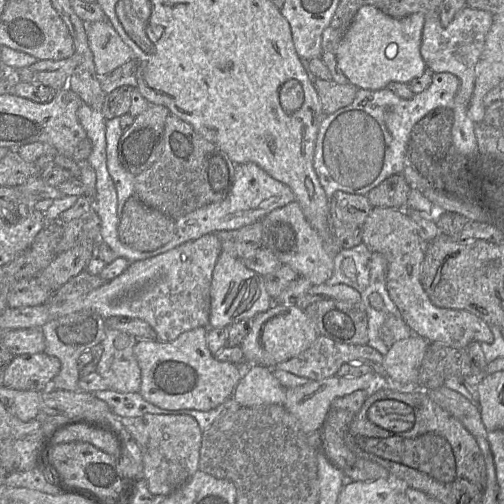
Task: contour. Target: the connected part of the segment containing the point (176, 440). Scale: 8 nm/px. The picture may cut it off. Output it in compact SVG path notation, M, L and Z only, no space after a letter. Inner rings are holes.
M144 414L119 418L138 444L143 459L143 479L153 495L168 496L189 481L199 470L202 434L197 420L189 415Z

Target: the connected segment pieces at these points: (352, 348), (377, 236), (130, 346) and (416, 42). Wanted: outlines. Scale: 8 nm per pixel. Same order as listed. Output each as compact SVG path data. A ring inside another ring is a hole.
M319 336L303 353L277 364L273 369L284 370L310 381L323 380L336 376L340 367L345 363L363 363L368 365L378 376L379 385L387 381L386 370L383 365L383 355L369 345L351 345L335 342L325 336Z
M372 208L364 222L362 243L371 252L381 253L387 259L387 291L413 334L431 344L442 344L457 349L467 349L471 342L490 344L494 341L490 326L478 316L465 310L440 308L431 302L421 283L425 244L403 209Z
M107 328L101 342L103 352L97 372L107 380L109 389L121 393L139 392L141 369L134 354L135 337Z
M371 5L362 6L356 13L336 50L338 66L358 89L380 90L390 82L408 84L421 77L427 66L421 55L424 14L414 13L396 19Z

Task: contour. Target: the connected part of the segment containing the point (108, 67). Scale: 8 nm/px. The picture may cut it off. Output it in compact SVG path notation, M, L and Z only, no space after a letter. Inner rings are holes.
M107 19L87 24L86 35L98 76L106 76L134 58L131 48Z

